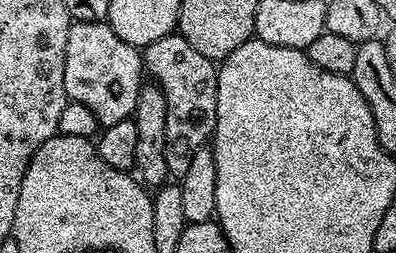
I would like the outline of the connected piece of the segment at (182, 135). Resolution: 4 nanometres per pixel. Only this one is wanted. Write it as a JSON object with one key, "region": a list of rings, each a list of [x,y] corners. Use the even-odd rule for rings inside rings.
{"region":[[[174,34],[145,45],[143,68],[167,98],[167,170],[170,177],[180,178],[187,174],[195,150],[210,143],[217,121],[218,65],[199,54],[180,34]]]}

